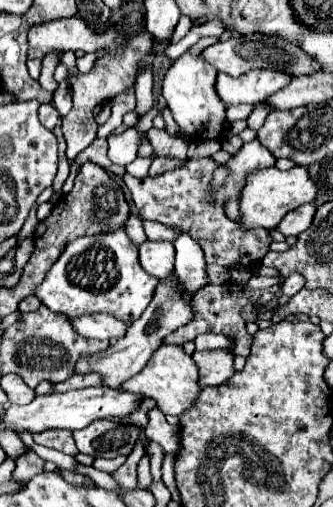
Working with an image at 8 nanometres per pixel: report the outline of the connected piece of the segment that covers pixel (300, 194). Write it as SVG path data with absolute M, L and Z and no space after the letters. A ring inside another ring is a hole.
M266 167L266 169L254 169L246 175L246 183L240 191L240 227L242 229L274 229L276 223L288 213L294 211L296 207L310 203L316 197L316 185L312 183L306 167L292 167L288 171L280 171L276 167Z

